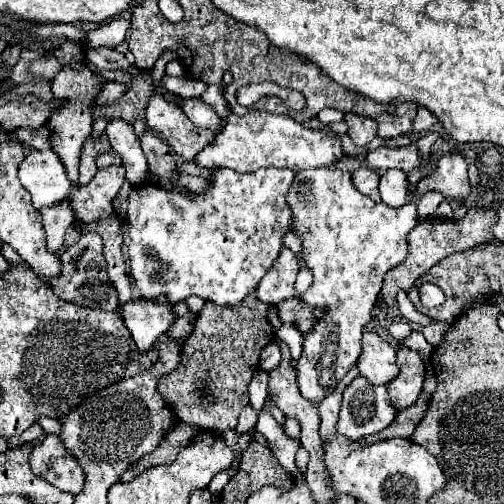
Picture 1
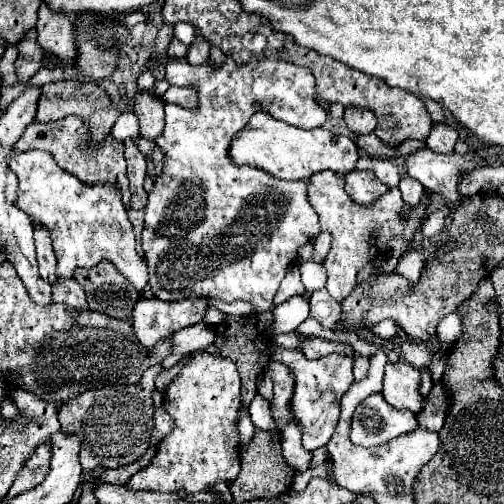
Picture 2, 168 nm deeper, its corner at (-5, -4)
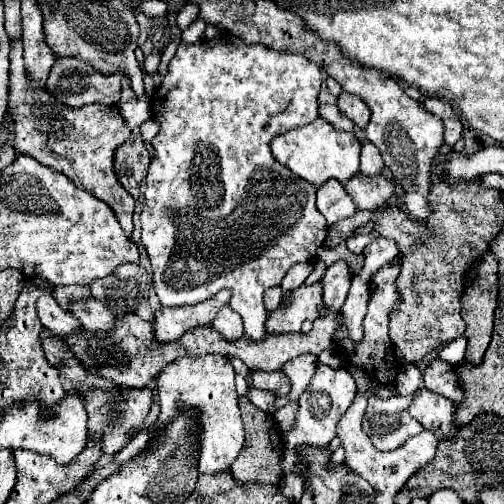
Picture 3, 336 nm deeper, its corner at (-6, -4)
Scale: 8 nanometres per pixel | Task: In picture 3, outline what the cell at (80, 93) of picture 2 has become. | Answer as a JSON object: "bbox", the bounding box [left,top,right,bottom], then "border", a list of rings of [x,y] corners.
{"bbox":[47,60,121,108],"border":[[[55,60],[49,78],[47,78],[47,90],[61,100],[63,104],[71,106],[71,108],[81,108],[85,104],[119,104],[121,100],[121,72],[115,74],[101,74],[99,70],[95,70],[91,64],[83,62],[83,60]]]}

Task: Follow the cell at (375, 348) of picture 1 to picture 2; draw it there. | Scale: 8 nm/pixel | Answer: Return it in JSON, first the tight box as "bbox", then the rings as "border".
{"bbox":[382,360,424,412],"border":[[[402,360],[388,362],[384,370],[382,396],[394,408],[406,408],[410,412],[418,412],[424,402],[424,396],[418,394],[418,382],[420,382],[418,368]]]}

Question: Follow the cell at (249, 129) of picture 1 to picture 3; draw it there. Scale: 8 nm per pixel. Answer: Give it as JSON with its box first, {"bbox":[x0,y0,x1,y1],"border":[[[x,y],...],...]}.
{"bbox":[271,118,361,186],"border":[[[317,118],[303,128],[289,130],[285,132],[285,136],[277,136],[271,142],[271,152],[283,166],[287,166],[299,178],[311,182],[313,186],[321,186],[331,178],[347,182],[359,172],[361,142],[355,138],[353,132],[339,132],[327,120]]]}

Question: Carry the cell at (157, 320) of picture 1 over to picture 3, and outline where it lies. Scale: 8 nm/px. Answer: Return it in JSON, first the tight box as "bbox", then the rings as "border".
{"bbox":[155,290,231,340],"border":[[[221,290],[211,300],[193,304],[193,306],[181,306],[181,308],[161,308],[155,314],[155,338],[157,340],[179,340],[187,330],[197,326],[207,326],[213,322],[215,314],[229,304],[231,292]]]}

